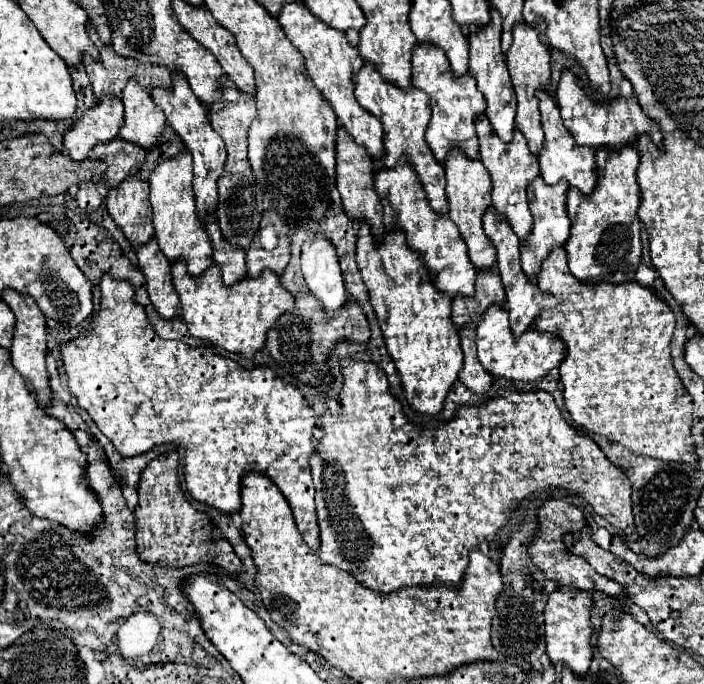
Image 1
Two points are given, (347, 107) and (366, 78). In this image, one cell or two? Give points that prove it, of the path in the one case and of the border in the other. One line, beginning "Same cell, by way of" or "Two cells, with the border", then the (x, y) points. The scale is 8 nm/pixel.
Two cells, with the border (364, 62), (363, 68), (354, 78), (354, 94), (359, 105), (365, 111), (371, 113), (371, 115), (377, 117), (382, 123), (384, 168)

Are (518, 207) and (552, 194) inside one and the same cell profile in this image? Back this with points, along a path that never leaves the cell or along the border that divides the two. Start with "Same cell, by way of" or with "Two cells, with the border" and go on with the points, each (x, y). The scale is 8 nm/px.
Two cells, with the border (520, 242), (527, 240), (533, 226), (533, 216), (529, 209), (526, 192), (529, 185), (540, 176)

